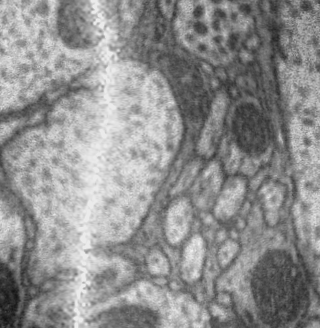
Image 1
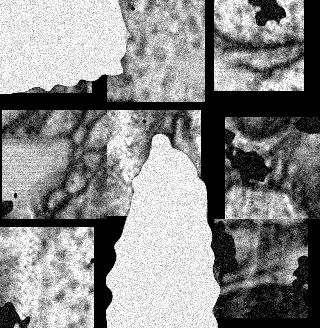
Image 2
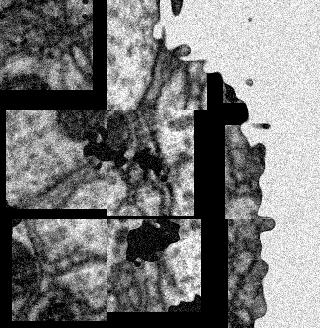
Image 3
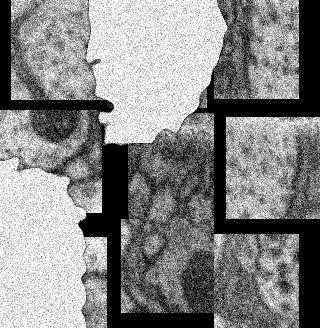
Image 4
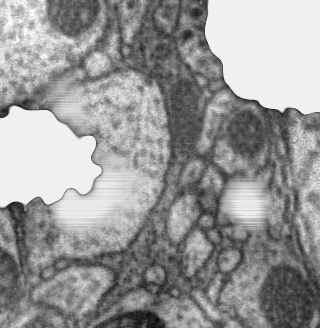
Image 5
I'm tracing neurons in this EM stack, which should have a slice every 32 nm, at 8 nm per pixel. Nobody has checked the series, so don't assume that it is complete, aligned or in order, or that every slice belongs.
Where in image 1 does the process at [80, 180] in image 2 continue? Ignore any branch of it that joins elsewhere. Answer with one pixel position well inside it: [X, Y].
[228, 252]

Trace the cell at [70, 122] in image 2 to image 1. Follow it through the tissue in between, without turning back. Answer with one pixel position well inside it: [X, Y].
[178, 216]

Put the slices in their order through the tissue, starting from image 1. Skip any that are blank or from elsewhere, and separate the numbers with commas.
1, 4, 5, 3, 2

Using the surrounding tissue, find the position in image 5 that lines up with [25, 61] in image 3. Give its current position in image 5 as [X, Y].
[141, 297]

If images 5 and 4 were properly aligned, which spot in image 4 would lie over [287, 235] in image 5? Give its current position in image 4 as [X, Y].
[206, 220]

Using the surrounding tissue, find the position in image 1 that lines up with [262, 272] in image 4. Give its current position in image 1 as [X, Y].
[178, 16]

